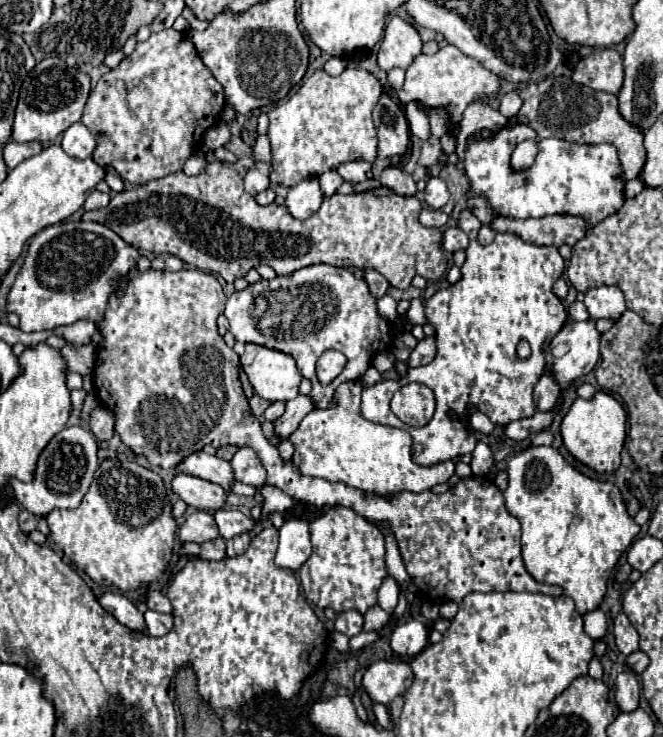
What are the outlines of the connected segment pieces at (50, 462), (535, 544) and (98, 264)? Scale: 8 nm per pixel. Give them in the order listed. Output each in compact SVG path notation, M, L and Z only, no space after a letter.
M65 427L63 431L59 431L49 441L49 445L43 449L43 453L37 461L35 479L31 483L23 483L17 479L11 481L11 489L13 489L17 503L37 517L45 517L55 507L61 507L61 509L79 507L79 503L81 503L83 495L89 491L93 475L99 467L97 449L99 447L97 447L93 433L85 427Z
M529 447L517 453L507 463L507 475L509 487L503 493L505 507L521 523L521 545L527 571L539 583L559 585L563 595L575 601L579 615L595 611L607 593L607 579L613 573L619 557L631 547L641 531L641 527L627 513L619 489L613 483L595 481L579 473L553 447Z
M63 221L39 231L31 241L31 251L27 251L25 263L9 291L7 297L7 311L17 313L21 319L21 331L45 331L59 325L71 325L77 319L89 319L99 325L103 319L103 311L107 307L107 299L113 291L113 285L119 277L127 275L133 267L131 259L139 259L139 251L127 245L115 231L101 223L87 223L87 221Z

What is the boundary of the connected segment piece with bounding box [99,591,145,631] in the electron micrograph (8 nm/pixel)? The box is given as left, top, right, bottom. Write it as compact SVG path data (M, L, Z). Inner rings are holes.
M107 591L99 597L99 603L107 613L111 613L119 623L129 627L131 631L145 631L143 613L125 595L115 593L115 591Z

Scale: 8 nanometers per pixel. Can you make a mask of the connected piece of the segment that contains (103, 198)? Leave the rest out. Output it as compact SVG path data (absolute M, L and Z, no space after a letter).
M93 191L93 193L85 199L83 209L85 209L85 211L93 211L93 209L105 207L107 203L109 203L109 195L105 195L105 193L101 193L101 191Z

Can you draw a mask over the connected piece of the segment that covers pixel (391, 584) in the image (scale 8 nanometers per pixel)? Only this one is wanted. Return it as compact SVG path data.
M385 577L381 589L377 591L377 605L387 613L393 613L393 609L397 607L397 595L399 595L397 581L393 577Z

